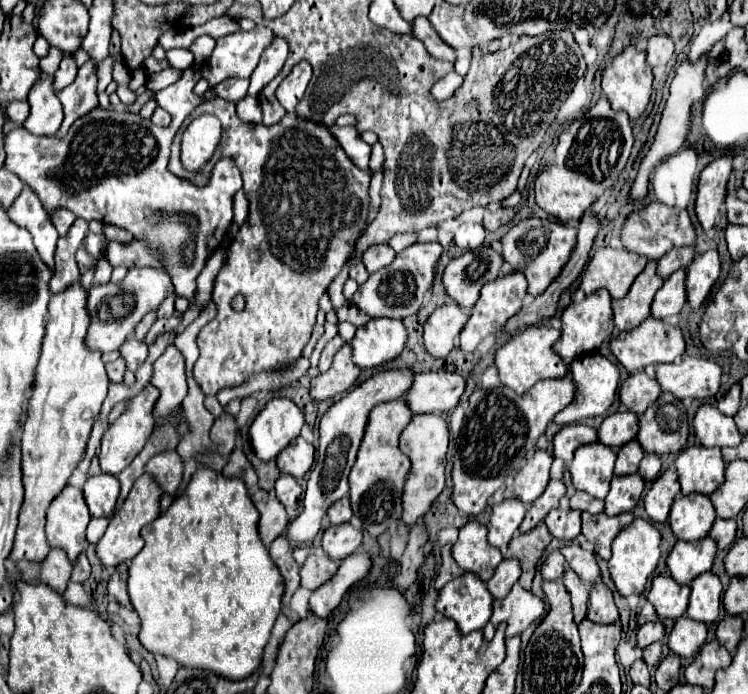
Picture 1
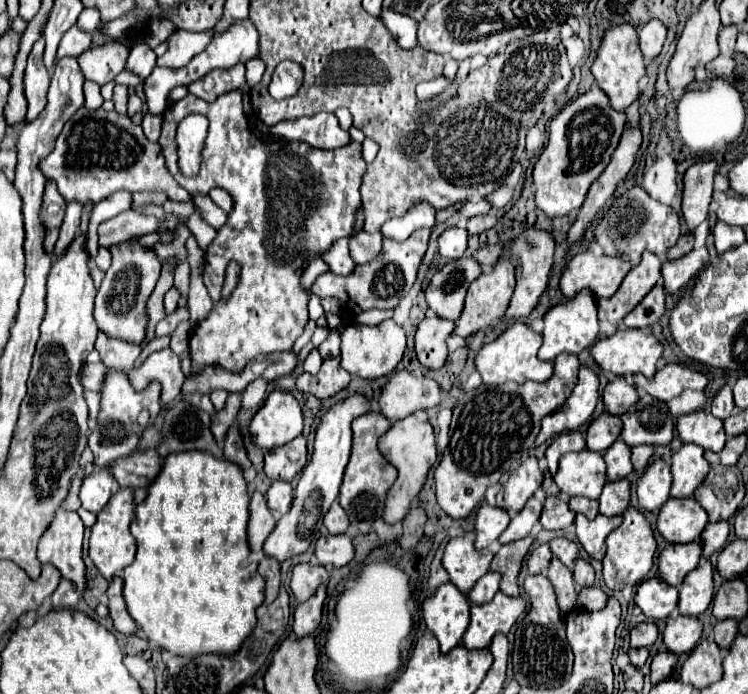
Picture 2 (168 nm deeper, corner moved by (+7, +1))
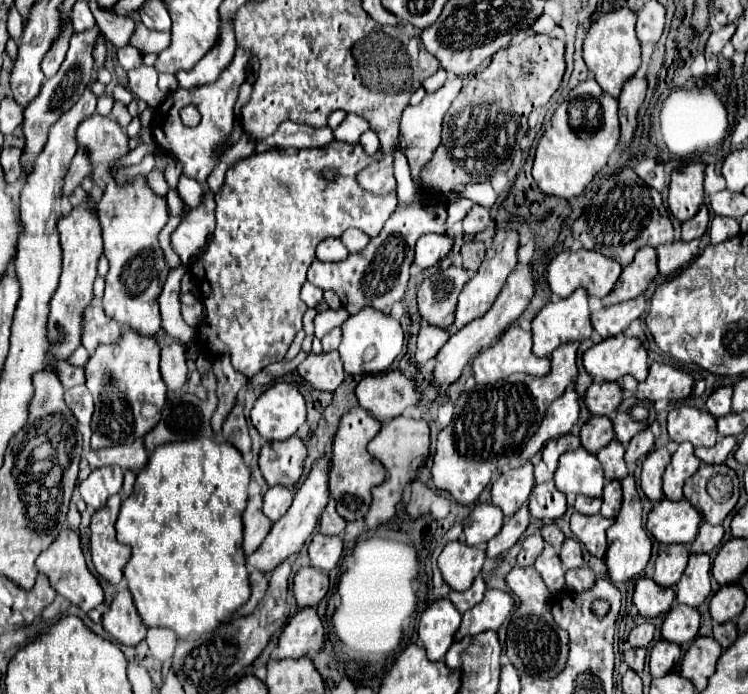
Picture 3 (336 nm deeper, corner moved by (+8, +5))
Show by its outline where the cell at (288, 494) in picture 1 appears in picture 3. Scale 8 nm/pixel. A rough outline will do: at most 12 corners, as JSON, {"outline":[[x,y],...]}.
{"outline":[[274,485],[264,495],[264,513],[278,521],[292,505],[292,489]]}

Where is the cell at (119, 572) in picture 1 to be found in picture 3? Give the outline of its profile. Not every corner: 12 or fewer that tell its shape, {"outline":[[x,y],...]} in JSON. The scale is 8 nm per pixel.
{"outline":[[128,589],[116,593],[102,625],[122,645],[138,645],[146,627]]}

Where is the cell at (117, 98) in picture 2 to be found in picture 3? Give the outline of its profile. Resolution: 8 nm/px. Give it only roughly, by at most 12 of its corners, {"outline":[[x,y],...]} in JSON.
{"outline":[[114,101],[112,117],[126,127],[132,119],[128,107]]}

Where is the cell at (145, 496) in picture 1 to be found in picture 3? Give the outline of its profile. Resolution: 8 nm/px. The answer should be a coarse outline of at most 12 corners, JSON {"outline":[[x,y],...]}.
{"outline":[[120,495],[92,515],[90,553],[98,575],[120,583],[130,547],[114,529]]}

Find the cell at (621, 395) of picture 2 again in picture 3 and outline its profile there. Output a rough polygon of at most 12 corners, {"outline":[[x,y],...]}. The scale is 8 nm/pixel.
{"outline":[[616,381],[592,383],[586,405],[612,419],[622,403]]}

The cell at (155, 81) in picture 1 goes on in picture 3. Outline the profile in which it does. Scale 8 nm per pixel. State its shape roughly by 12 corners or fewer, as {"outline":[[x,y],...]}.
{"outline":[[138,23],[130,45],[142,53],[162,53],[172,41],[168,31]]}

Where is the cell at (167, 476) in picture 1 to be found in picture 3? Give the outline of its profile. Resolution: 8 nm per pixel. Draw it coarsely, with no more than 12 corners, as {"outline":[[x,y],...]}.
{"outline":[[144,441],[90,451],[92,469],[118,465],[138,473],[148,463]]}

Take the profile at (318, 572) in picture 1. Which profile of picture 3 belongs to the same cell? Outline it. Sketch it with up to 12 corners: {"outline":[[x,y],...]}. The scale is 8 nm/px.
{"outline":[[314,567],[294,575],[298,607],[316,605],[328,593],[328,575]]}

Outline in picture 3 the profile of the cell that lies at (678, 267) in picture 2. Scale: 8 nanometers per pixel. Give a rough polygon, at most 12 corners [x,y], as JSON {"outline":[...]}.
{"outline":[[698,241],[660,245],[658,269],[662,277],[682,271],[698,257]]}

